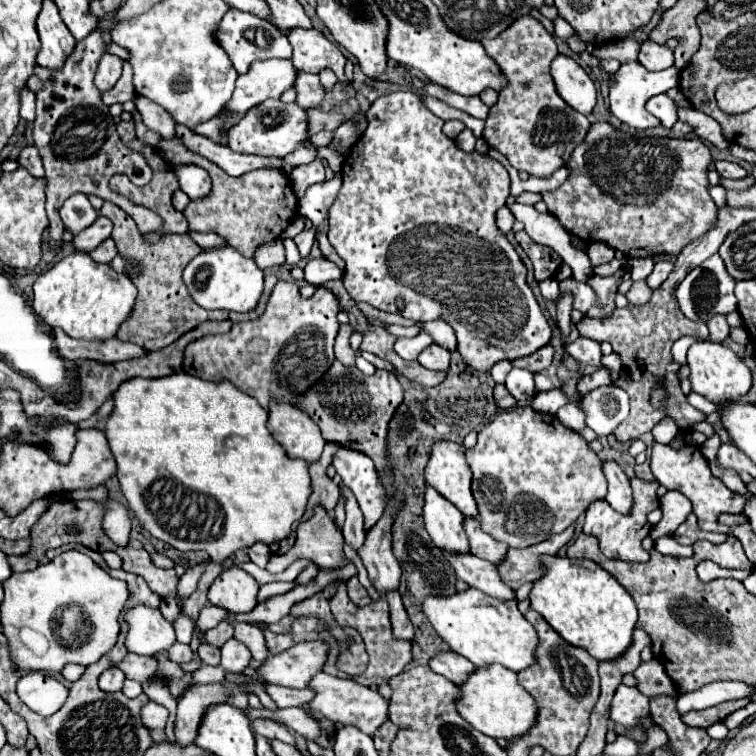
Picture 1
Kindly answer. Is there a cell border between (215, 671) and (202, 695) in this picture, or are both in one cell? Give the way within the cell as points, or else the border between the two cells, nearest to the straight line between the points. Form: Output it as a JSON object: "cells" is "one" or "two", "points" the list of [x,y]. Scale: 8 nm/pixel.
{"cells":"two","points":[[193,683],[201,685],[213,684],[216,682],[221,683]]}

